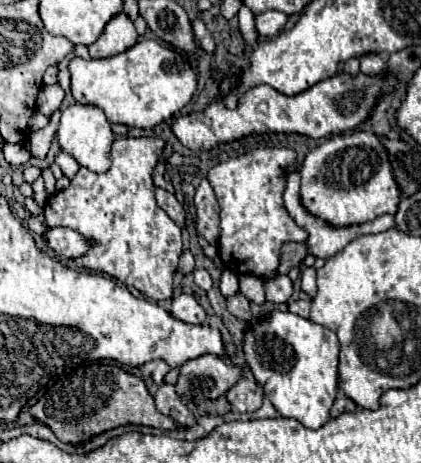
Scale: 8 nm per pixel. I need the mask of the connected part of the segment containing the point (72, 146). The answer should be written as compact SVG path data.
M74 104L62 112L56 140L62 150L72 154L80 166L86 166L92 172L106 172L110 168L110 146L114 142L112 126L102 108L90 104Z

